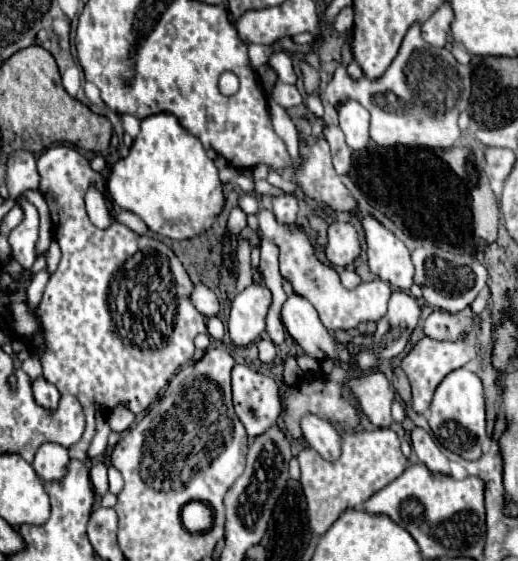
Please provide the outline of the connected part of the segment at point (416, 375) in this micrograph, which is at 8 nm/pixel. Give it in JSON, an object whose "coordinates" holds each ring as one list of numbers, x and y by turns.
{"coordinates":[[424,336,404,358,402,358,402,370,406,372,410,386,412,386,412,404,410,410,416,414,424,414,430,408,432,396,436,386,444,380,446,374,450,374,456,368,462,368,464,364,468,364,472,358,476,356,476,350,472,344,458,340,458,342,446,342,446,340,434,340]]}

